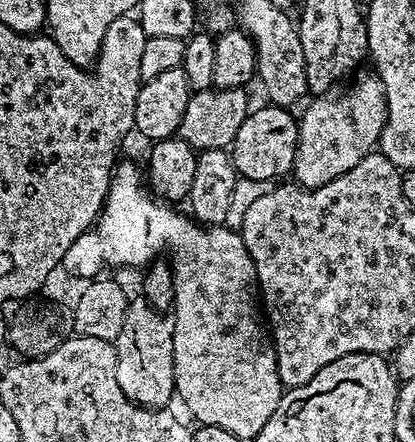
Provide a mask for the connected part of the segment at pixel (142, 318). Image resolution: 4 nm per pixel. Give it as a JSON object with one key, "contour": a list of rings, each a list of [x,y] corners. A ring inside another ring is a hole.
{"contour":[[[131,299],[126,306],[124,326],[116,341],[118,361],[116,382],[120,390],[134,404],[144,408],[165,409],[176,396],[174,386],[174,326],[163,313],[158,312],[147,300]]]}

